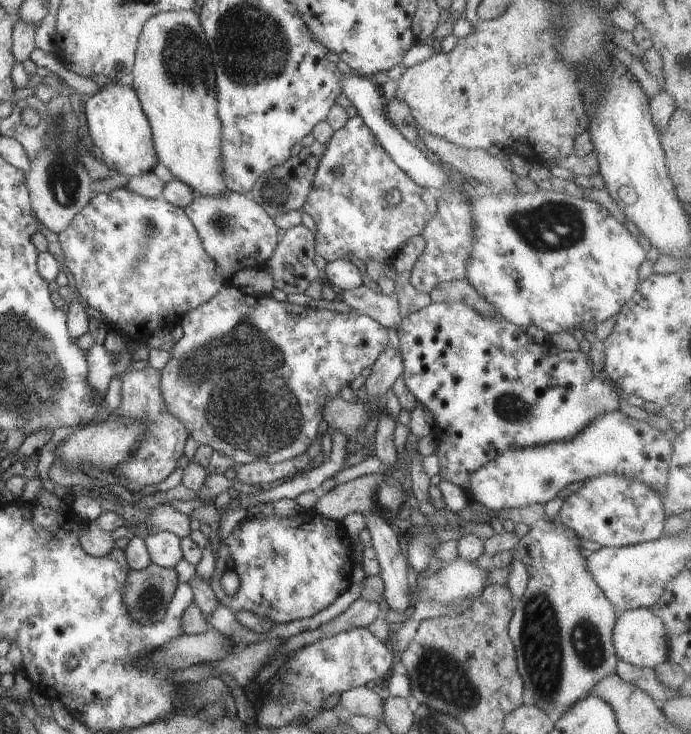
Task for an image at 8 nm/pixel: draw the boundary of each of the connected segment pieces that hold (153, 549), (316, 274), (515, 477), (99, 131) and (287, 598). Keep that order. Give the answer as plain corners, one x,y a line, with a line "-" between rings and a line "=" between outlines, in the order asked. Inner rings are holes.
167,531
154,532
146,536
145,544
151,563
160,567
173,568
183,559
181,539
176,534
=
301,223
286,230
274,250
273,257
268,260
270,276
274,278
276,289
284,291
286,295
305,293
312,282
321,279
322,272
314,264
316,256
314,234
304,224
=
614,410
596,416
582,432
578,432
570,440
554,440
500,452
470,474
466,493
471,503
481,504
488,511
518,509
537,503
545,506
573,482
618,472
654,486
654,490
663,498
666,492
667,466
672,454
673,444
665,432
646,424
645,420
636,420
620,410
=
111,81
101,88
98,94
91,95
84,110
88,132
94,143
93,149
113,173
128,177
141,176
153,171
159,164
148,118
132,86
=
312,509
303,510
290,518
268,516
268,518
256,518
256,520
244,519
226,539
220,542
217,559
209,582
219,604
235,614
242,610
251,611
262,618
268,618
276,625
315,616
332,605
353,584
355,559
349,533
342,522
325,520
-
230,558
234,562
231,570
240,576
240,590
234,596
228,596
220,586
222,574
229,570

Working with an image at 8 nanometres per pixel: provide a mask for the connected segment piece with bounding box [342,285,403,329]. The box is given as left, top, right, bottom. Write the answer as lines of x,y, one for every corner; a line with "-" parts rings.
361,285
342,292
342,302
358,314
380,322
386,329
400,328
403,318
399,311
399,301
396,293
384,295
373,292
368,286

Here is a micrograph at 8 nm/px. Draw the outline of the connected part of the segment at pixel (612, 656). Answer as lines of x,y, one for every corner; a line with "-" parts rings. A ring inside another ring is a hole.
542,519
540,524
530,527
526,536
520,538
515,546
515,555
525,564
530,580
526,592
522,594
509,625
509,636
515,648
516,662
524,684
533,684
534,699
538,708
544,712
557,710
564,714
584,695
592,692
596,684
615,673
618,664
614,647
614,626
618,618
617,611
608,601
600,586
594,582
592,574
586,568
586,552
577,545
578,538
572,530
557,520
550,522

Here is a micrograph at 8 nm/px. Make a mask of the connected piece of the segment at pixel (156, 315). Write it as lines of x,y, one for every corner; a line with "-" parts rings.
124,187
94,194
87,206
58,234
58,241
80,298
105,317
108,331
120,334
130,343
146,343
160,328
172,330
188,312
208,302
227,283
227,279
218,274
214,258
202,247
184,209
164,200
136,195

